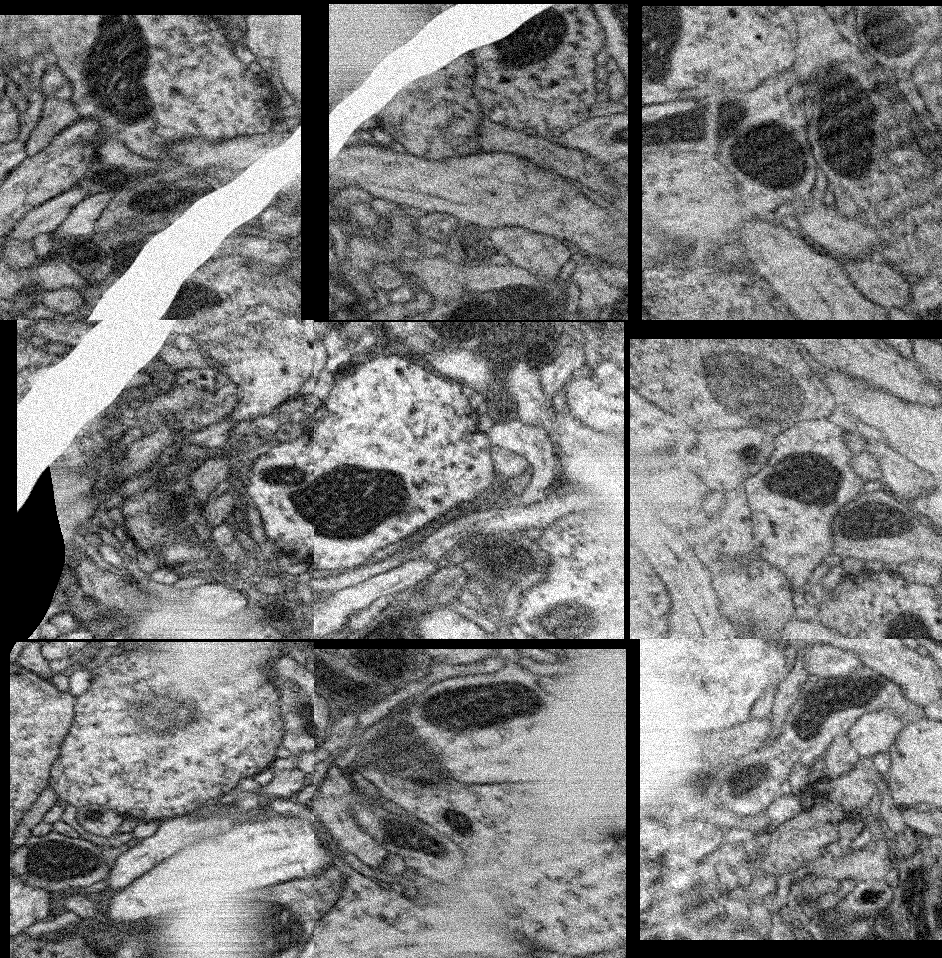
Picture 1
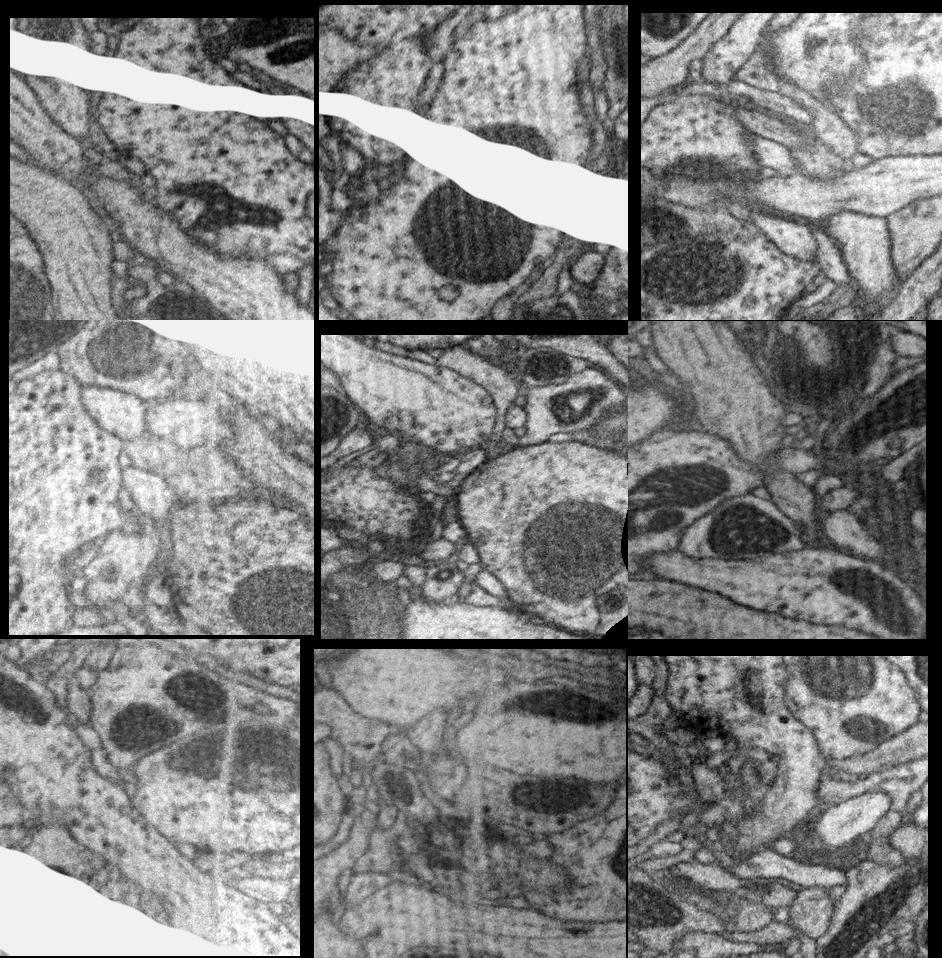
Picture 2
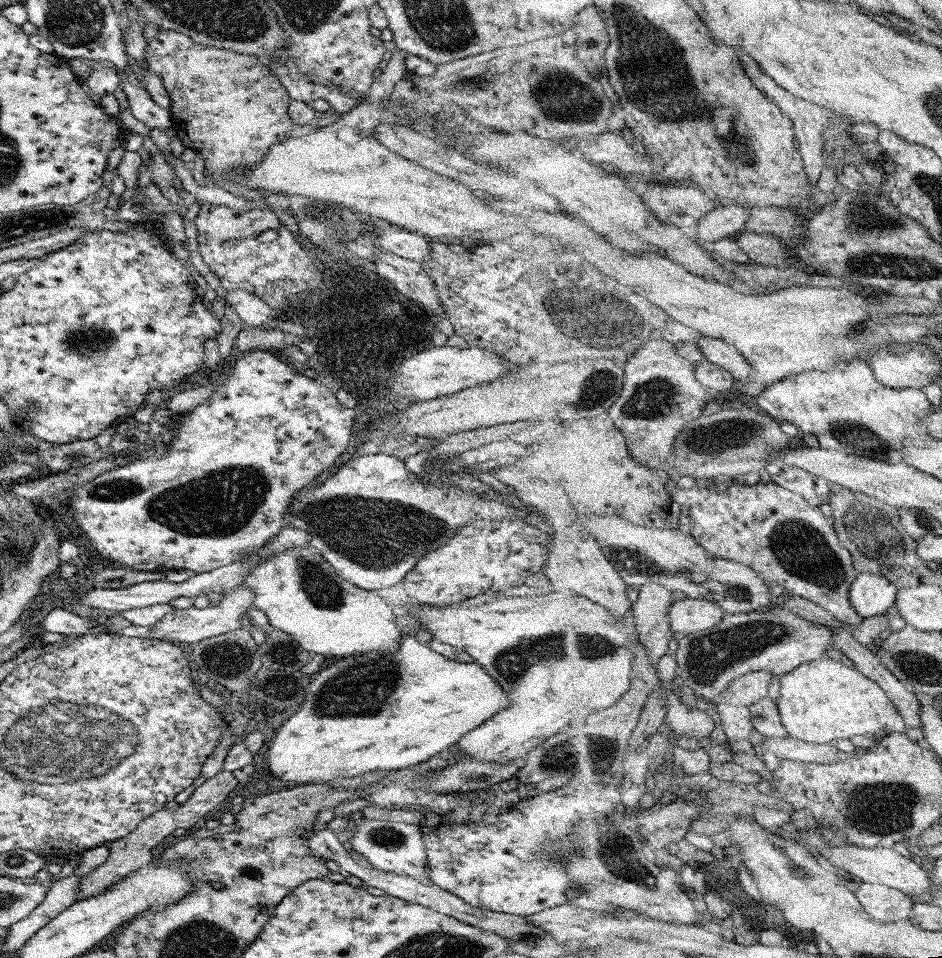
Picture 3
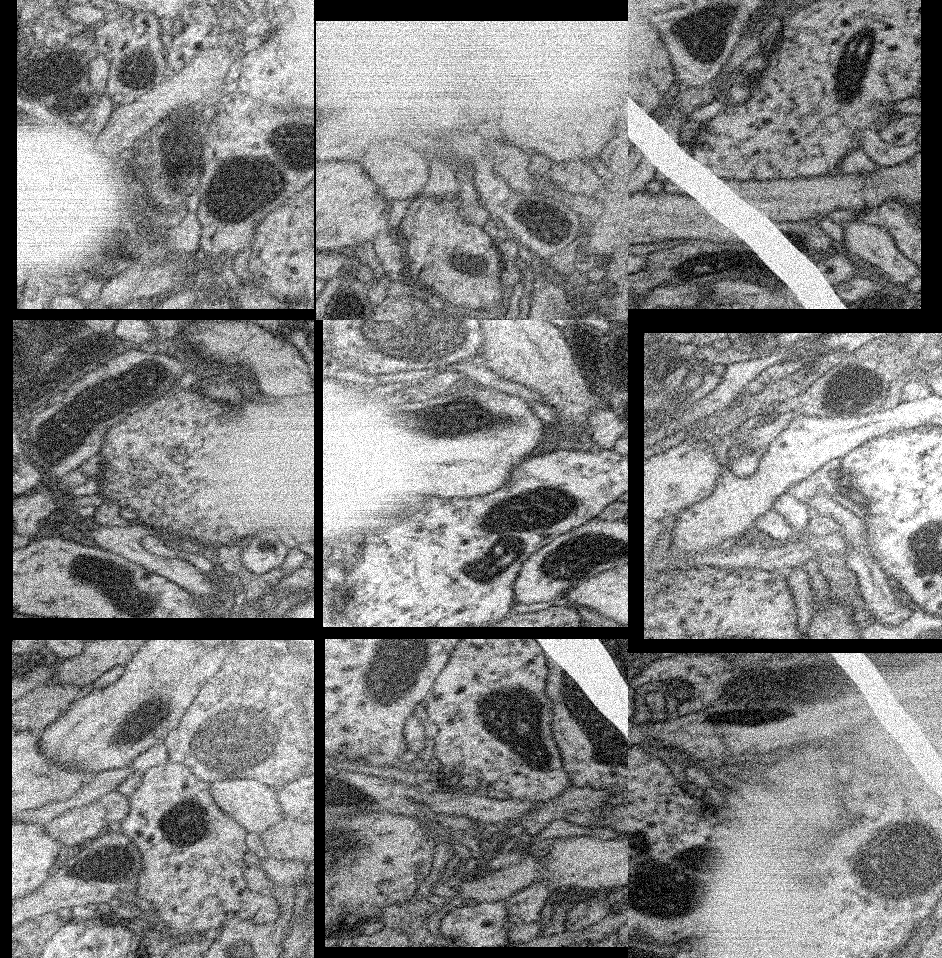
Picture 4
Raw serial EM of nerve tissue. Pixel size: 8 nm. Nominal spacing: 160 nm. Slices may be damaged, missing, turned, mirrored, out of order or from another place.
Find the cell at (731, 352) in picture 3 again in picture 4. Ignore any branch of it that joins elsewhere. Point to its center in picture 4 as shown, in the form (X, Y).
(73, 828)

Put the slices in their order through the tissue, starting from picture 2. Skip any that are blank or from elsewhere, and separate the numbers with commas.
2, 4, 1, 3

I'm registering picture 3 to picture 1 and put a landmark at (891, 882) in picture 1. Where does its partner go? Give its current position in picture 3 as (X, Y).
(807, 819)

